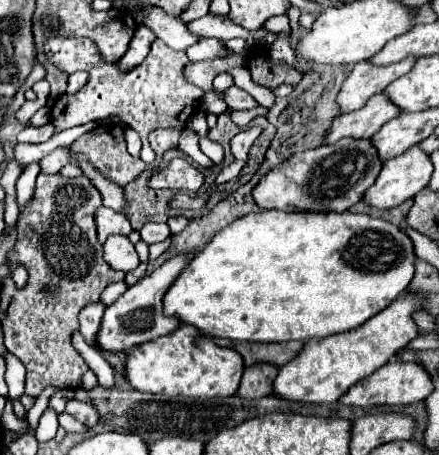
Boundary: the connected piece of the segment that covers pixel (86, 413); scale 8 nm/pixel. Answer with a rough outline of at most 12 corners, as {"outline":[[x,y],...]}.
{"outline":[[67,399],[65,411],[91,427],[97,411],[87,403]]}

